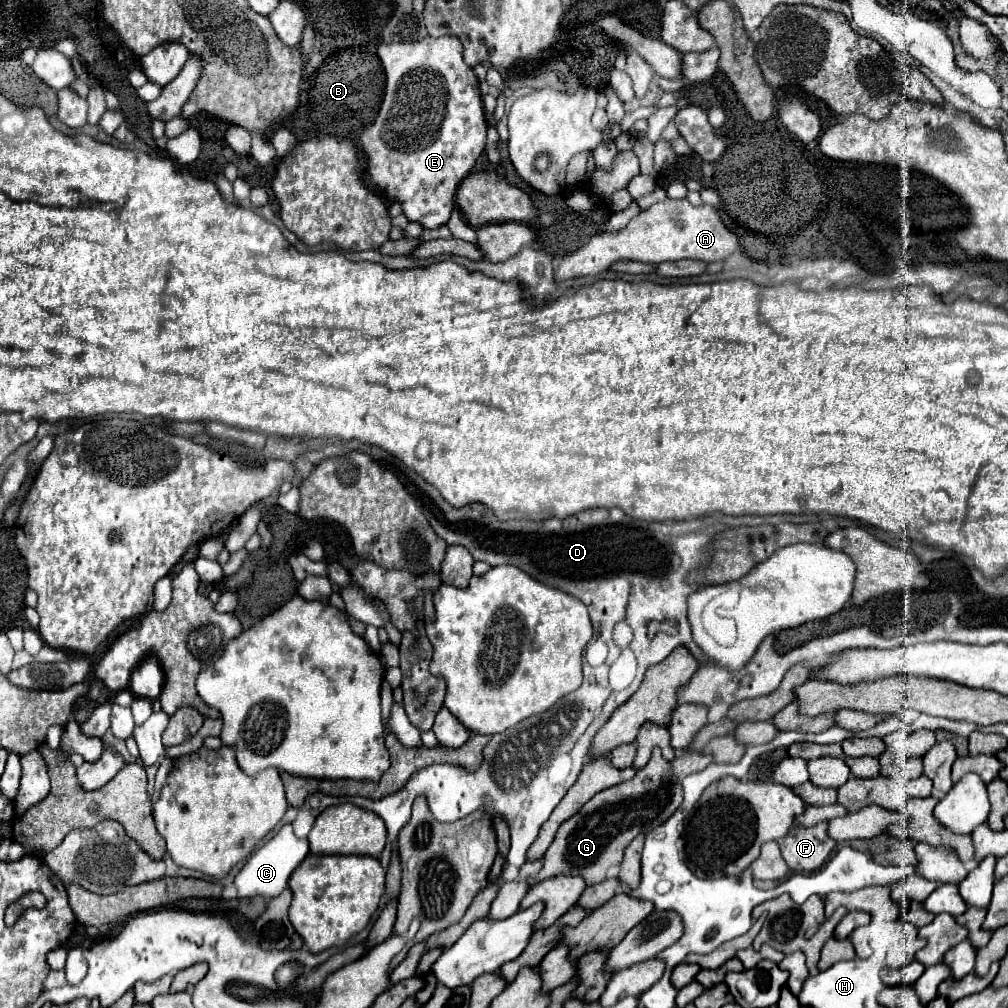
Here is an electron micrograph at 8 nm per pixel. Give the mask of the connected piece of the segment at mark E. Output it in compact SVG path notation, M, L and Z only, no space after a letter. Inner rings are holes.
M426 36L420 42L408 42L408 44L380 44L378 50L376 50L376 54L380 58L380 62L378 62L380 64L380 68L378 68L378 82L374 84L374 90L376 90L376 106L372 110L368 110L368 114L364 118L364 134L358 140L360 142L360 148L364 152L364 158L366 158L366 168L364 168L366 180L374 188L378 188L380 192L384 192L388 198L400 202L402 208L404 208L404 214L408 216L408 220L420 222L424 228L438 228L438 226L442 226L442 224L448 222L450 212L452 212L452 208L456 204L454 202L456 192L458 192L460 184L464 182L464 178L472 172L478 156L484 150L488 124L486 124L486 118L484 118L482 98L478 96L478 80L476 80L476 76L472 76L472 68L466 66L464 60L462 60L462 44L458 42L458 38L452 38L452 36L440 36L440 38Z

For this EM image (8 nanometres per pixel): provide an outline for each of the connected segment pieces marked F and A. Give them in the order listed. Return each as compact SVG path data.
M826 822L810 828L794 826L784 836L780 852L792 872L814 872L826 862L836 846L836 842L826 834L826 826Z
M666 198L658 204L652 204L648 210L642 210L636 218L628 222L626 228L614 234L596 234L586 246L568 254L556 268L556 280L568 280L576 276L600 274L606 272L614 262L620 260L638 260L650 264L674 262L684 258L716 262L728 258L738 248L738 238L732 230L724 226L720 216L712 206L692 206L686 198L672 200Z

